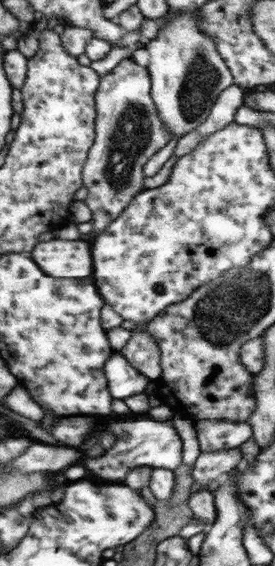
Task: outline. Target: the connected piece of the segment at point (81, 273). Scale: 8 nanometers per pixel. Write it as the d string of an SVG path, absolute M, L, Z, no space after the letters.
M44 241L30 255L52 277L84 280L94 277L95 255L88 241Z

